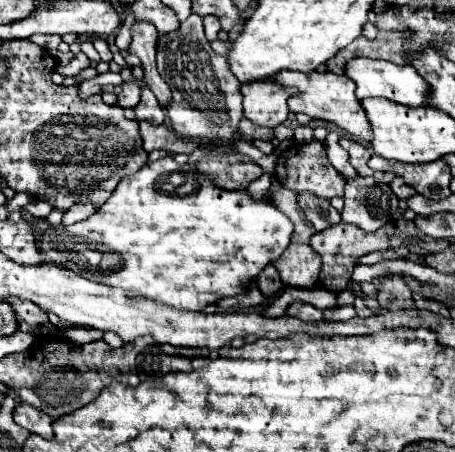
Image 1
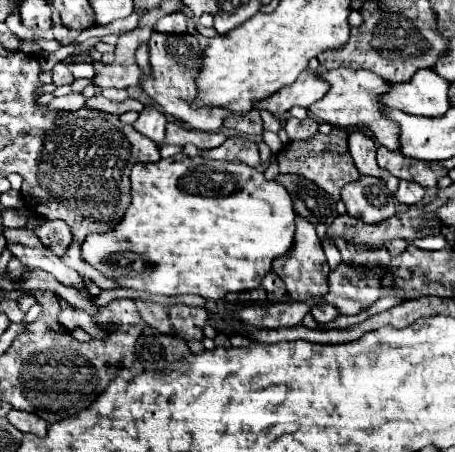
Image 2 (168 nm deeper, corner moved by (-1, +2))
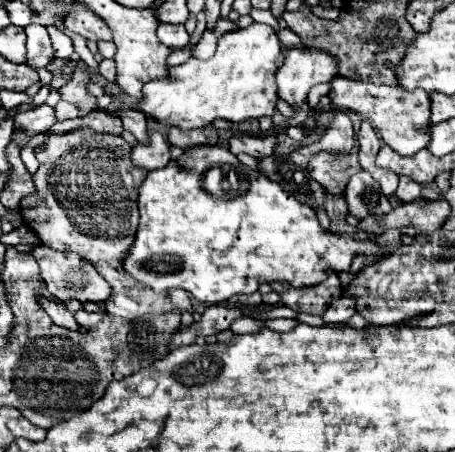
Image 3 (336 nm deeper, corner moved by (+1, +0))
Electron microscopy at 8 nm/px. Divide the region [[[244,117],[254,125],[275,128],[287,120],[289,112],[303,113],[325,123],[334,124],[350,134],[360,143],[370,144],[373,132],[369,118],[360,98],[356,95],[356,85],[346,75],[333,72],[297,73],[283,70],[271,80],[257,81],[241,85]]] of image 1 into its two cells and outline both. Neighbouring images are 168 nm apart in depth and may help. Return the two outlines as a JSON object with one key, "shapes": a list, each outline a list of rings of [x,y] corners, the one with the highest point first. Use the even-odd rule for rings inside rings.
{"shapes":[[[[283,70],[277,73],[271,81],[283,86],[297,88],[300,95],[288,100],[289,110],[294,113],[303,113],[314,119],[325,123],[334,124],[350,134],[352,139],[360,143],[370,144],[373,132],[369,118],[365,113],[360,98],[356,95],[356,85],[346,75],[333,74],[333,72],[309,72],[297,73],[292,70]]],[[[271,80],[241,85],[244,117],[254,125],[275,128],[289,115],[288,100],[300,95],[297,88],[276,84]]]]}

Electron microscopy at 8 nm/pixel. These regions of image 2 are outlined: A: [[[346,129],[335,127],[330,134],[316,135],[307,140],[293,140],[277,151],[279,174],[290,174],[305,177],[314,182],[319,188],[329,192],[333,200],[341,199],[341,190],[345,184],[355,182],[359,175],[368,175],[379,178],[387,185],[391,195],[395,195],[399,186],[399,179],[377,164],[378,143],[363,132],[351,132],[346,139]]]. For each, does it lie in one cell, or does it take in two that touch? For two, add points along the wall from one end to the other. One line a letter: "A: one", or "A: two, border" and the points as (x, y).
A: two, border (347, 139), (348, 151), (359, 174)

